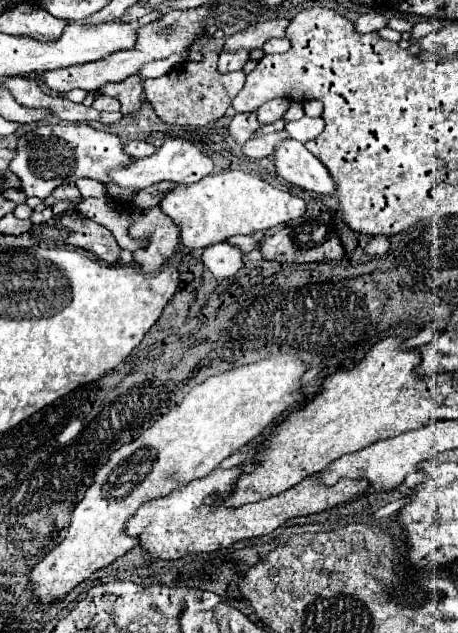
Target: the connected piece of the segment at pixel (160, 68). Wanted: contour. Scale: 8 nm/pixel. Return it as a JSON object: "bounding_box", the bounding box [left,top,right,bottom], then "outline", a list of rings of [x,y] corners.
{"bounding_box":[138,50,188,78],"outline":[[[184,50],[184,52],[176,54],[176,56],[170,56],[168,60],[162,60],[162,62],[146,64],[138,74],[140,74],[142,78],[156,78],[156,76],[162,76],[162,74],[166,74],[170,68],[174,68],[176,64],[182,64],[182,62],[186,60],[186,56],[188,56],[188,50]]]}

